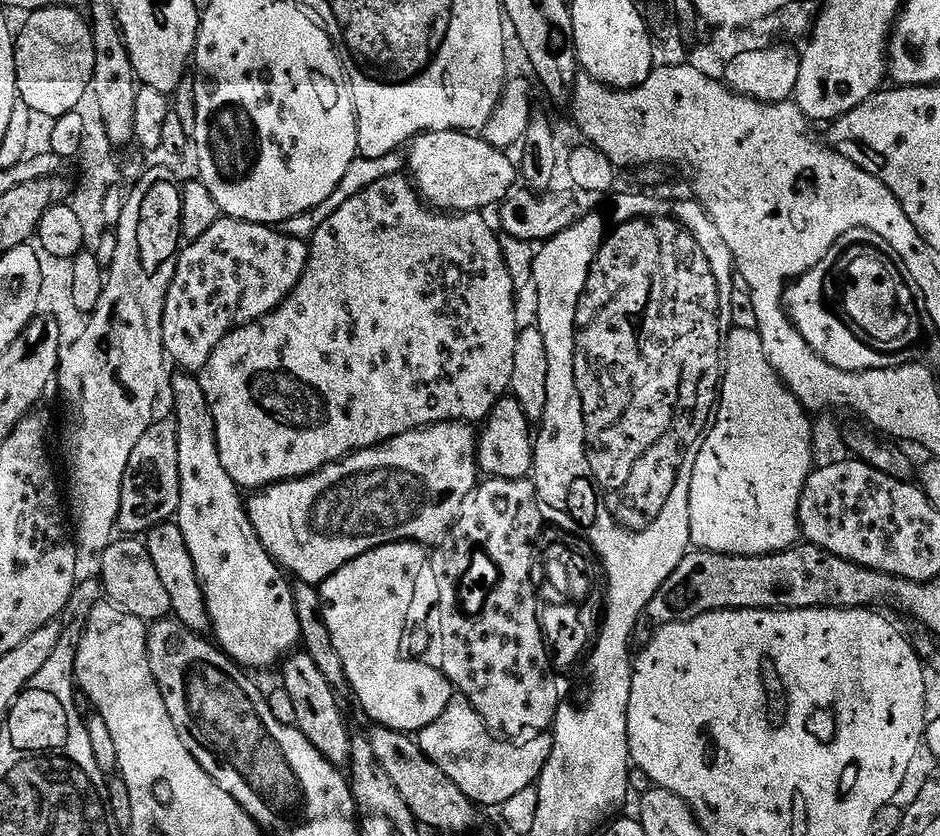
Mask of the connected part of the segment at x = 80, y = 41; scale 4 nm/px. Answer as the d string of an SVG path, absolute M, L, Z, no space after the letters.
M39 8L36 12L27 13L20 32L15 33L16 45L16 91L19 103L30 111L59 117L68 112L75 112L82 94L92 86L94 74L94 38L92 25L83 11L74 8Z

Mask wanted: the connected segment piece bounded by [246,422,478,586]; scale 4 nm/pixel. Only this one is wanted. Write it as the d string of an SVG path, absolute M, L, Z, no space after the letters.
M464 422L429 424L427 428L396 436L385 444L354 452L309 476L270 484L247 497L250 522L262 546L281 569L287 570L302 582L317 586L354 558L366 554L372 548L380 548L383 544L411 540L425 546L439 545L478 487L478 436L468 428L471 427Z

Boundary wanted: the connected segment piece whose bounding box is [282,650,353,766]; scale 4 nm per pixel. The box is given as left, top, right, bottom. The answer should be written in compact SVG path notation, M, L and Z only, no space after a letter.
M296 650L283 661L284 692L292 699L292 708L296 711L294 723L310 742L314 742L317 750L334 765L344 766L352 758L353 733L348 732L348 724L340 713L338 693L322 678L322 670L310 658L310 654L303 650Z

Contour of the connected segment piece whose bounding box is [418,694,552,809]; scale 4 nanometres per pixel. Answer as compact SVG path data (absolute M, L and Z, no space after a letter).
M453 694L446 710L442 710L442 714L438 714L438 718L434 718L434 722L430 722L430 726L426 726L418 734L418 743L420 749L442 770L442 774L446 774L446 778L450 778L450 782L454 782L454 786L458 786L458 790L466 794L466 798L470 798L473 804L487 809L486 807L496 808L504 805L508 798L513 798L514 794L521 793L539 781L550 758L552 732L541 732L523 743L505 740L490 731L478 710L474 710L474 706L465 696Z

